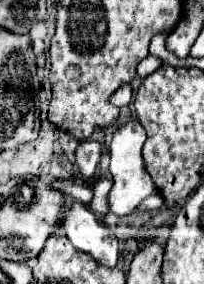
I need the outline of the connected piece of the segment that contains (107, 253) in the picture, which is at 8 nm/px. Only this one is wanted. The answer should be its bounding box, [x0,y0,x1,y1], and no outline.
[62,201,118,267]

